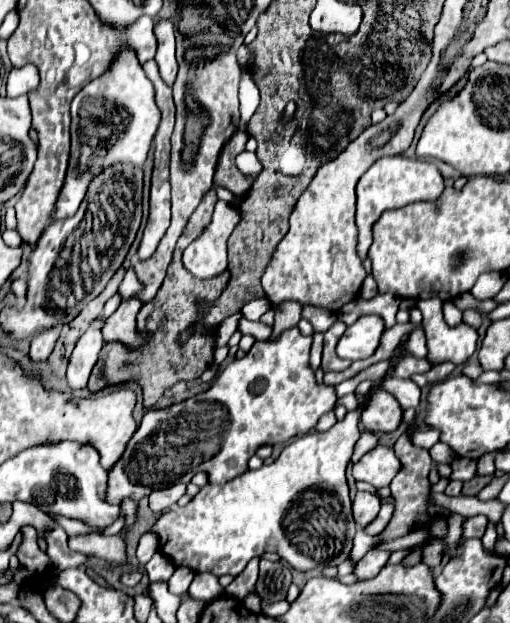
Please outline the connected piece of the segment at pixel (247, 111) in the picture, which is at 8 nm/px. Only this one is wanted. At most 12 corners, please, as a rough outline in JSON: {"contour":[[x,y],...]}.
{"contour":[[241,67],[240,124],[246,131],[260,94],[250,70]]}

